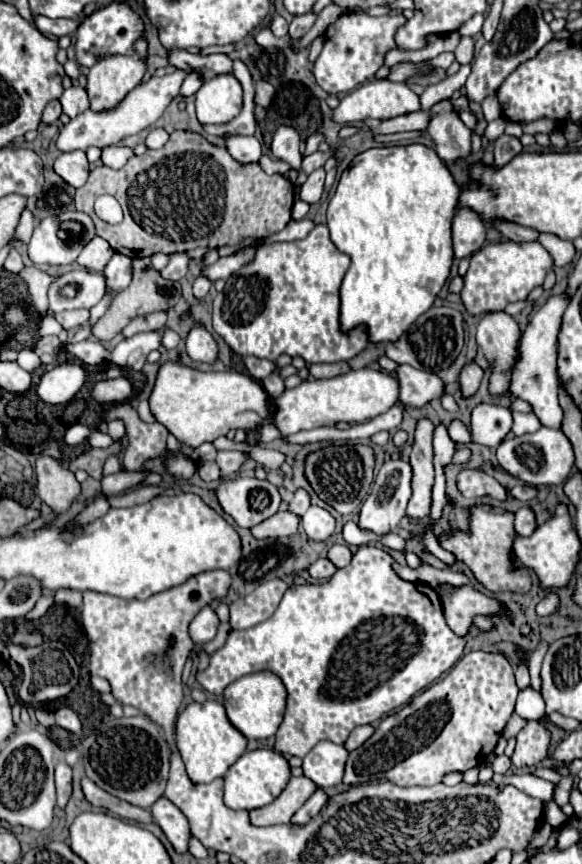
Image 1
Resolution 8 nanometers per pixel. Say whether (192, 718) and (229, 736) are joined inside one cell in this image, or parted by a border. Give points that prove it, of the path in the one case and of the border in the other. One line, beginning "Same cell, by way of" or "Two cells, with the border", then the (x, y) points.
Same cell, by way of (221, 724)

